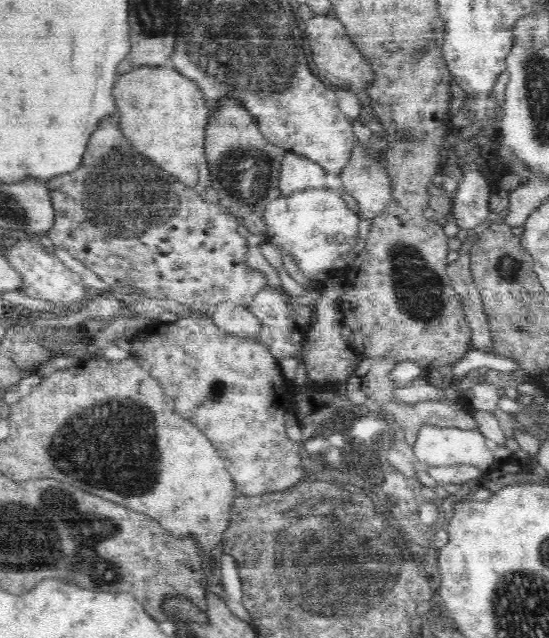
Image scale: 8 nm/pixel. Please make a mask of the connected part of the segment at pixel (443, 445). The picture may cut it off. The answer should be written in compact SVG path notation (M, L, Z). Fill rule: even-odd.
M423 426L413 452L419 463L427 467L444 467L444 465L474 465L486 473L498 464L498 458L486 443L488 441L476 430L458 428L438 428L438 426Z

